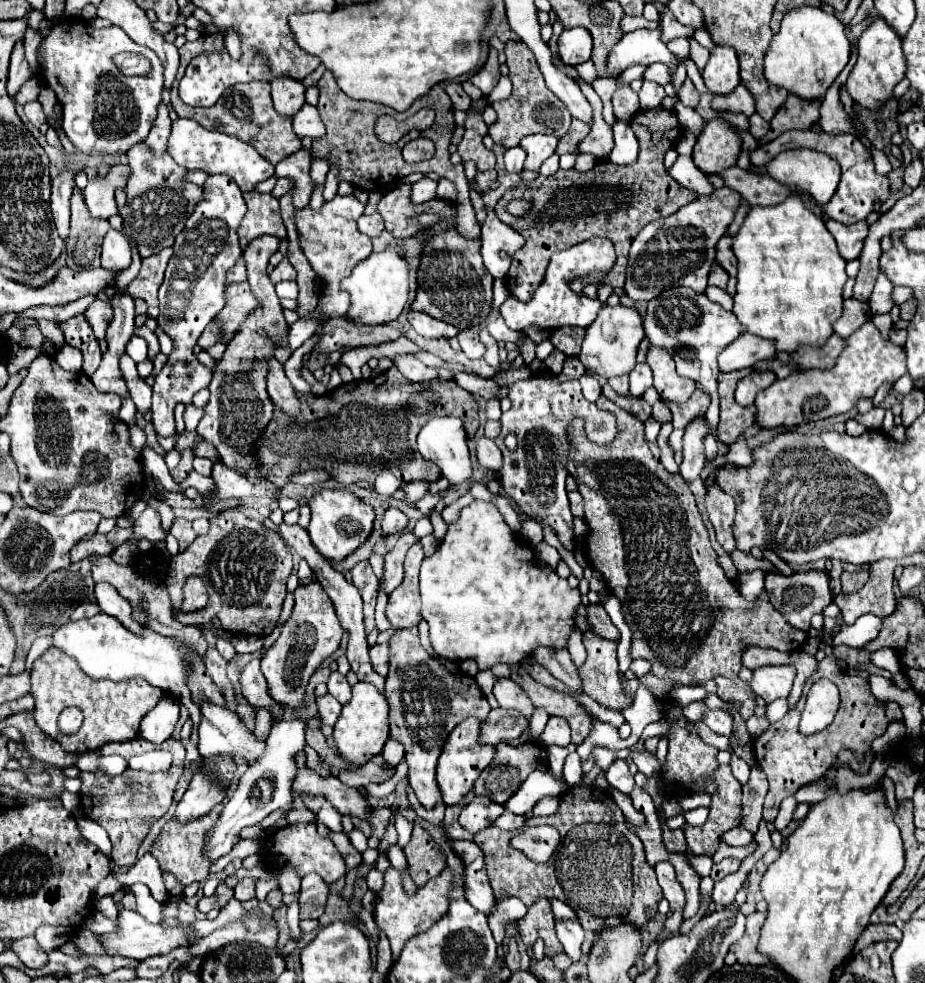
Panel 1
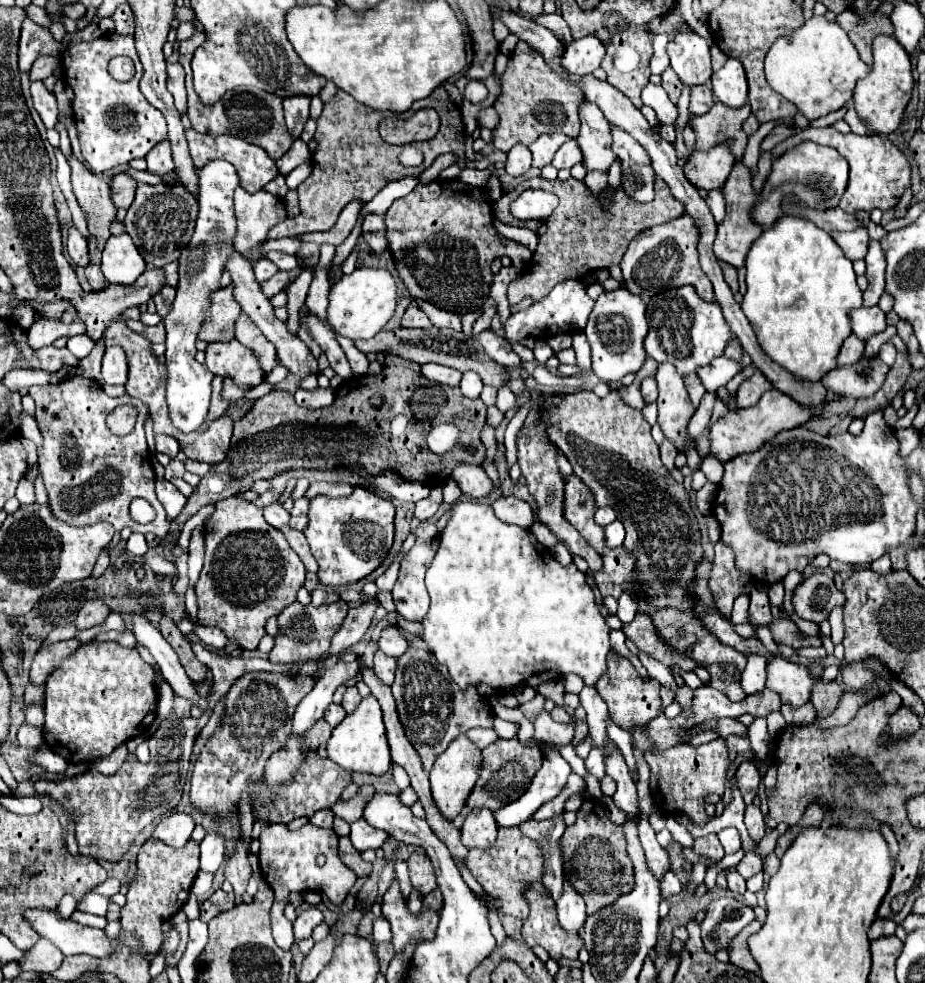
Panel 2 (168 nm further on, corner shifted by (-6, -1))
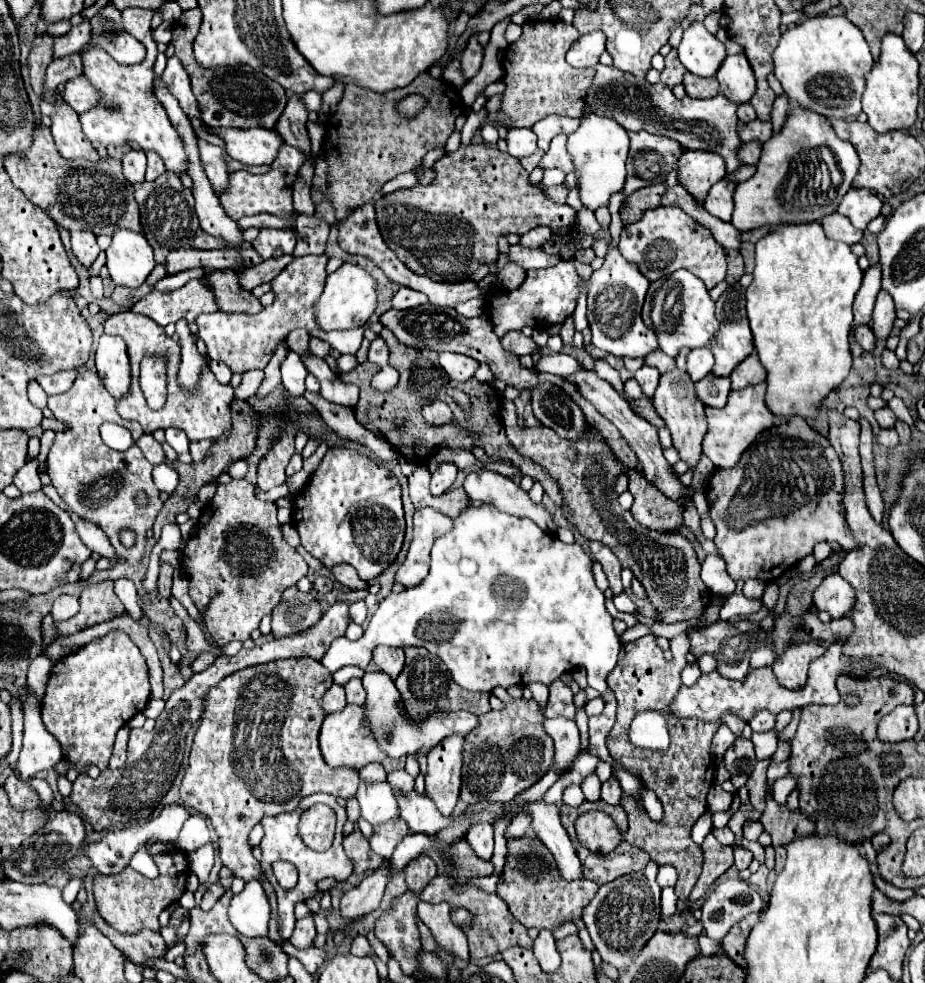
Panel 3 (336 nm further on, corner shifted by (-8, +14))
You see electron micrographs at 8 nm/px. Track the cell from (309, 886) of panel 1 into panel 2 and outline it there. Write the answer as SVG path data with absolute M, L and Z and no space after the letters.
M311 907L307 911L303 911L297 921L293 923L293 935L295 935L295 943L309 939L313 929L323 921L323 913L317 907Z

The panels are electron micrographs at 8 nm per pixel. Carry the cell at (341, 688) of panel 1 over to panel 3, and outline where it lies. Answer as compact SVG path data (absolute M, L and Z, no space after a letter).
M359 678L349 680L345 684L345 692L347 692L347 702L355 702L355 704L363 704L365 702L365 690L363 690Z

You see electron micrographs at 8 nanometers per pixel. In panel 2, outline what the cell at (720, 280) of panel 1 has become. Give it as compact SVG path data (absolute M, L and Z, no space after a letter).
M719 261L719 265L721 265L721 269L723 269L723 275L725 275L725 281L729 283L731 291L733 291L733 293L737 293L737 291L739 291L739 285L737 285L737 269L735 269L733 265L725 263L725 261Z

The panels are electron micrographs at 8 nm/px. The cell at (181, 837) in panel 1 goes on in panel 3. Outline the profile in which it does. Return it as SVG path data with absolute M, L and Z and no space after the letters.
M171 850L155 856L155 864L159 868L159 876L149 880L131 868L125 868L117 876L97 876L93 894L99 908L99 914L107 918L107 924L119 932L141 932L143 928L159 932L159 914L169 908L171 904L179 902L185 892L185 882L189 876L189 860L187 854L181 850Z

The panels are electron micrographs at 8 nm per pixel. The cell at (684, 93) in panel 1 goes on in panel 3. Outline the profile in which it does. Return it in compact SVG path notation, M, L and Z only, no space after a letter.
M687 72L683 78L683 86L685 86L687 96L691 98L711 98L719 94L719 82L715 76L701 78L701 76L693 76L691 72Z

